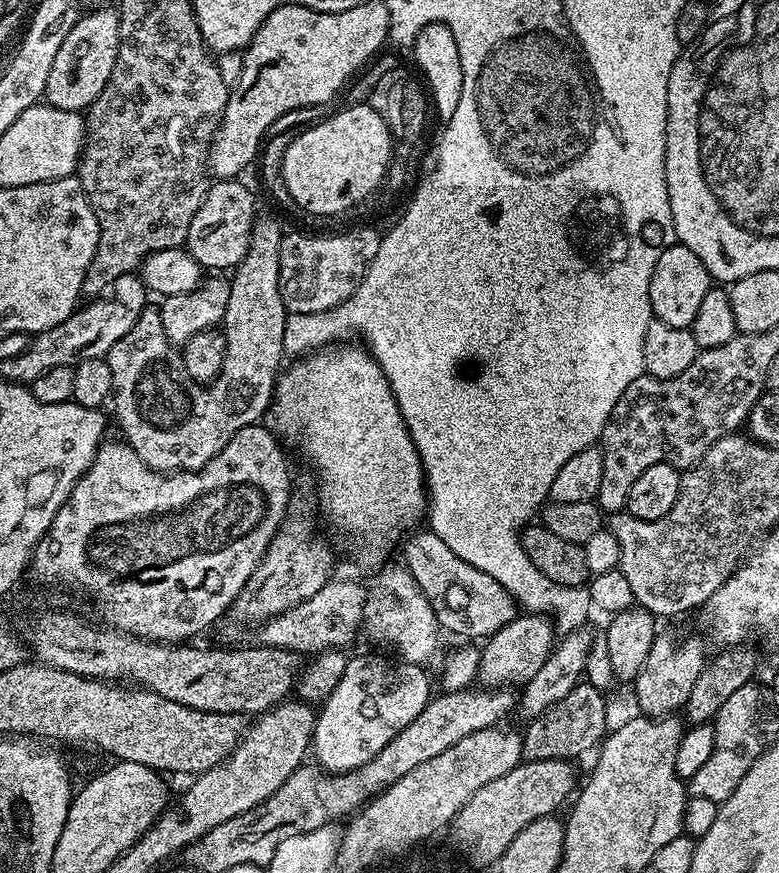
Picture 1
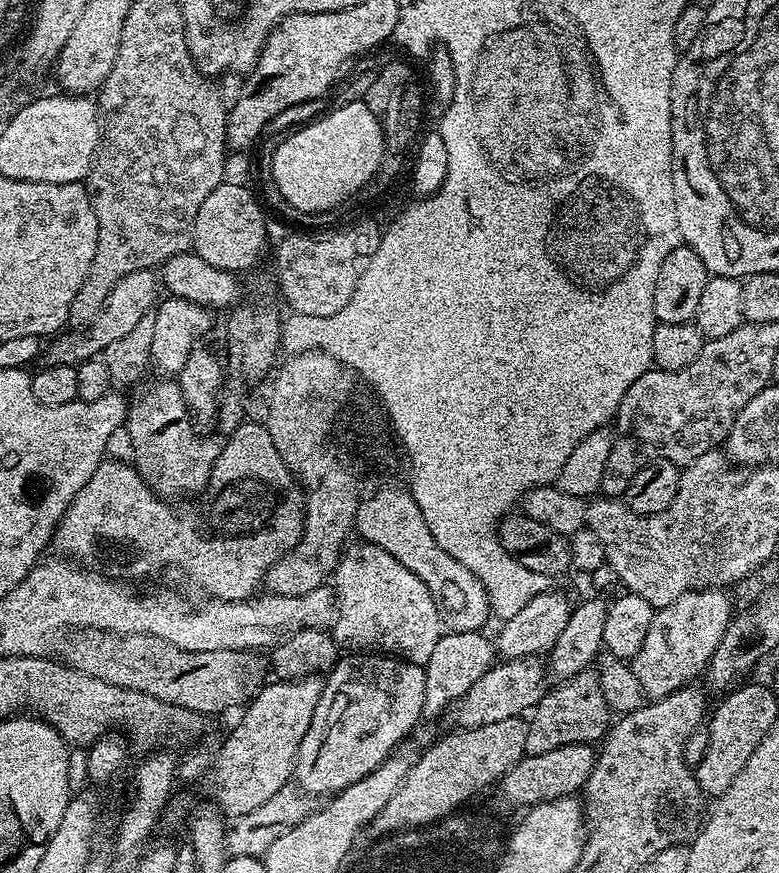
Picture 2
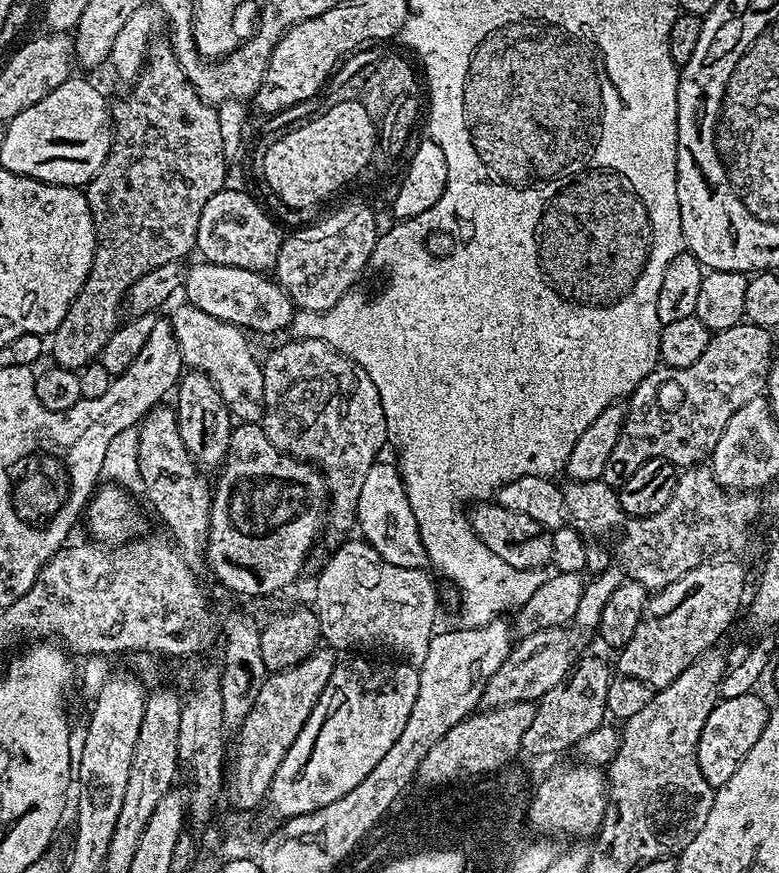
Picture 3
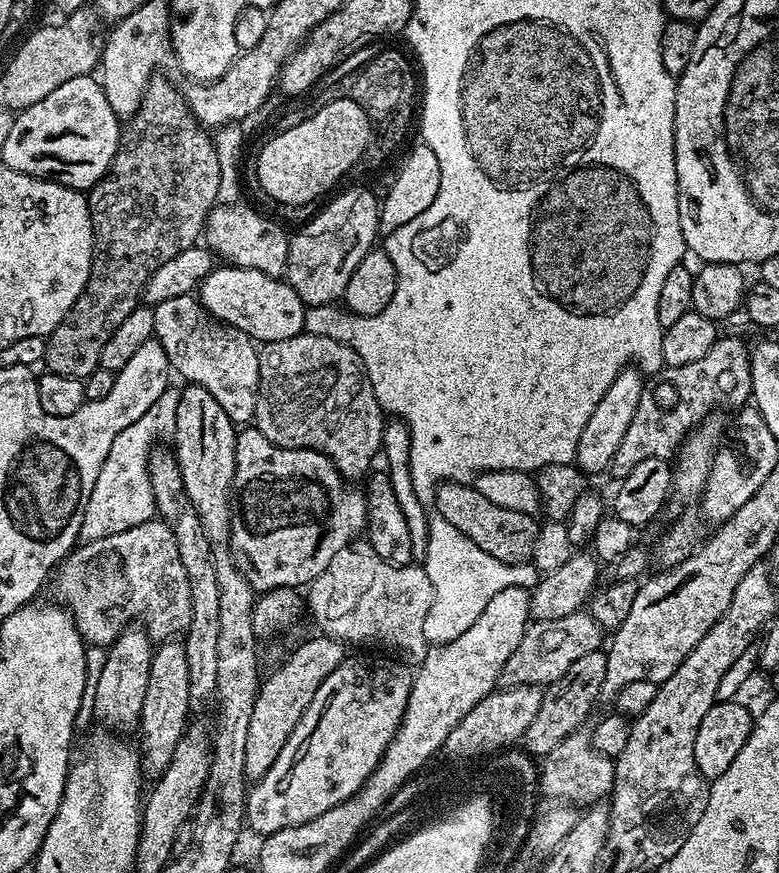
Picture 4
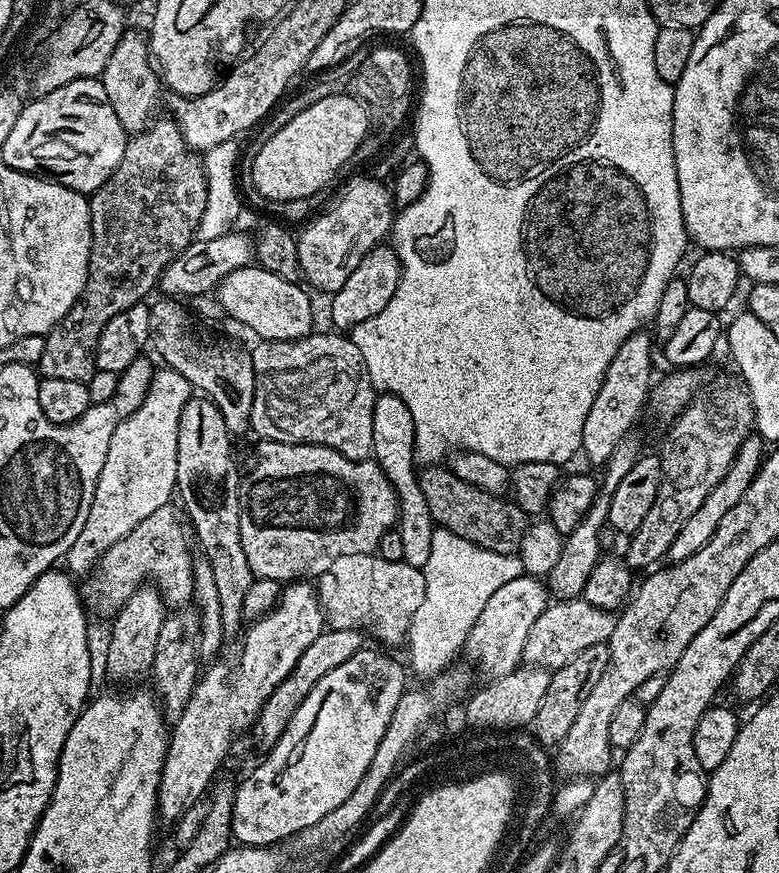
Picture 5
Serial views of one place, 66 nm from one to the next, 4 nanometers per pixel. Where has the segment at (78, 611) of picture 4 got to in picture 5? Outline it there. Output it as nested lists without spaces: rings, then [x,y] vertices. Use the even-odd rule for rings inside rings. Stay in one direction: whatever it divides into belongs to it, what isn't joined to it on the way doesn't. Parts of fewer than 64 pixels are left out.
[[[169,503],[154,510],[154,514],[150,514],[150,518],[145,518],[143,522],[138,522],[138,526],[134,526],[134,530],[130,530],[130,534],[126,534],[122,542],[114,542],[114,546],[110,546],[106,554],[102,554],[98,567],[87,577],[89,580],[86,604],[91,611],[93,608],[100,615],[97,617],[115,616],[128,601],[130,594],[136,592],[138,585],[147,581],[144,580],[147,576],[152,579],[149,581],[154,582],[155,587],[161,590],[167,589],[171,576],[191,577],[194,552],[188,549],[190,536],[186,531],[185,521],[181,513],[177,509],[176,513],[174,508]]]

